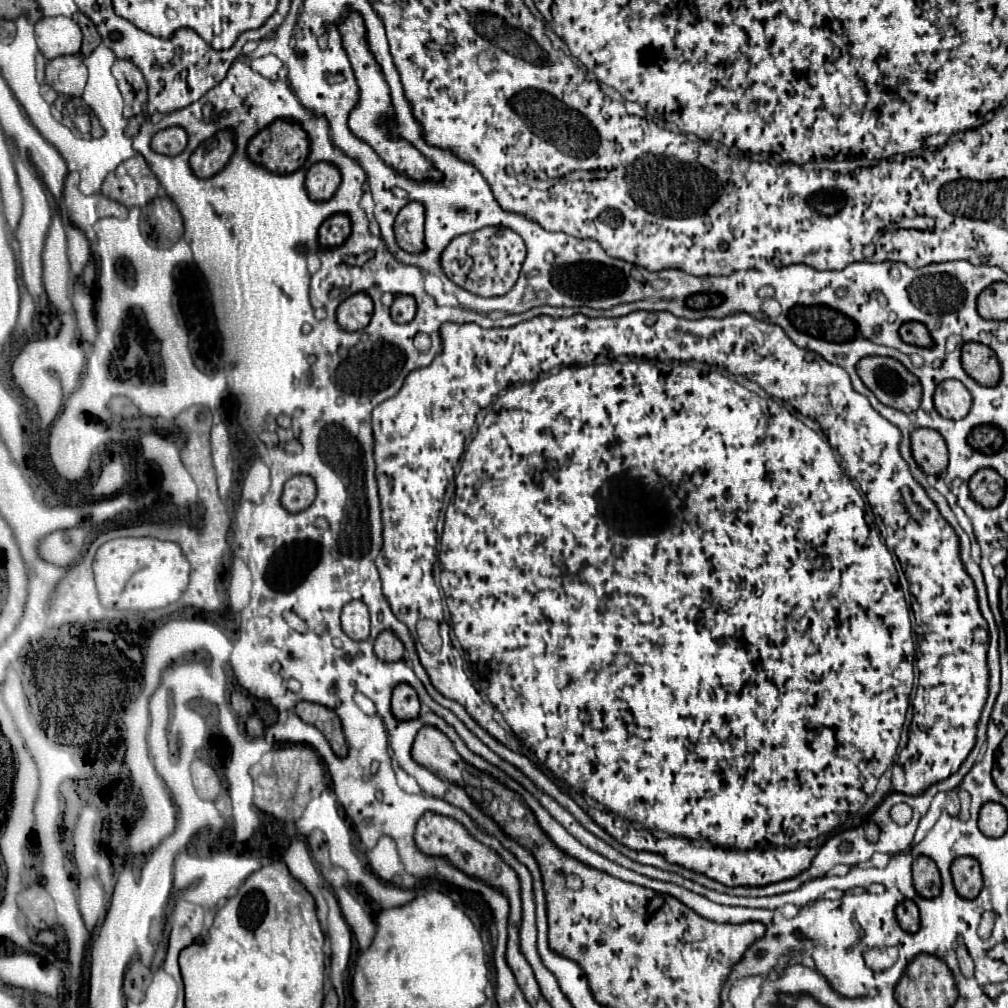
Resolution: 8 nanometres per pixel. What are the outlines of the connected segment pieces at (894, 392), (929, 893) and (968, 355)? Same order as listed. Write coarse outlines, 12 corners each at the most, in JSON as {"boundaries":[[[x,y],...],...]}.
{"boundaries":[[[867,356],[863,384],[885,406],[915,412],[921,382],[899,360]],[[927,856],[913,862],[913,884],[921,898],[941,894],[941,876]],[[965,342],[963,370],[981,386],[995,386],[1001,366],[995,352]]]}

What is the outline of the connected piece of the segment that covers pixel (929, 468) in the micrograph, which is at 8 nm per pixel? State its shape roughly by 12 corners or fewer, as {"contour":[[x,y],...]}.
{"contour":[[919,428],[911,434],[913,458],[939,476],[949,462],[943,436]]}

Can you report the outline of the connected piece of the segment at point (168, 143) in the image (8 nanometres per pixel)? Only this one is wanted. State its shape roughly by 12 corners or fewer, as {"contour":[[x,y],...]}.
{"contour":[[179,126],[157,132],[151,148],[177,156],[187,146],[187,132]]}

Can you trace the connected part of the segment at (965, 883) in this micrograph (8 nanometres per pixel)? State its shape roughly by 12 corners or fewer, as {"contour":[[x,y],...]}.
{"contour":[[957,858],[951,864],[955,890],[973,900],[983,888],[975,858]]}

